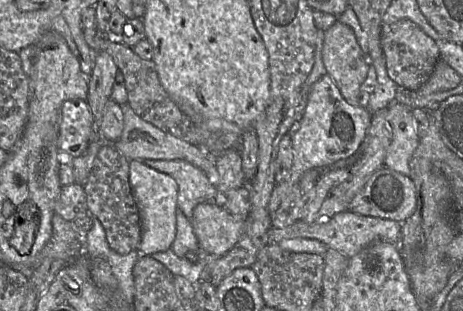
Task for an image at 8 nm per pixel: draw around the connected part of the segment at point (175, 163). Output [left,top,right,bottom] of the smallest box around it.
[140,160,219,221]

